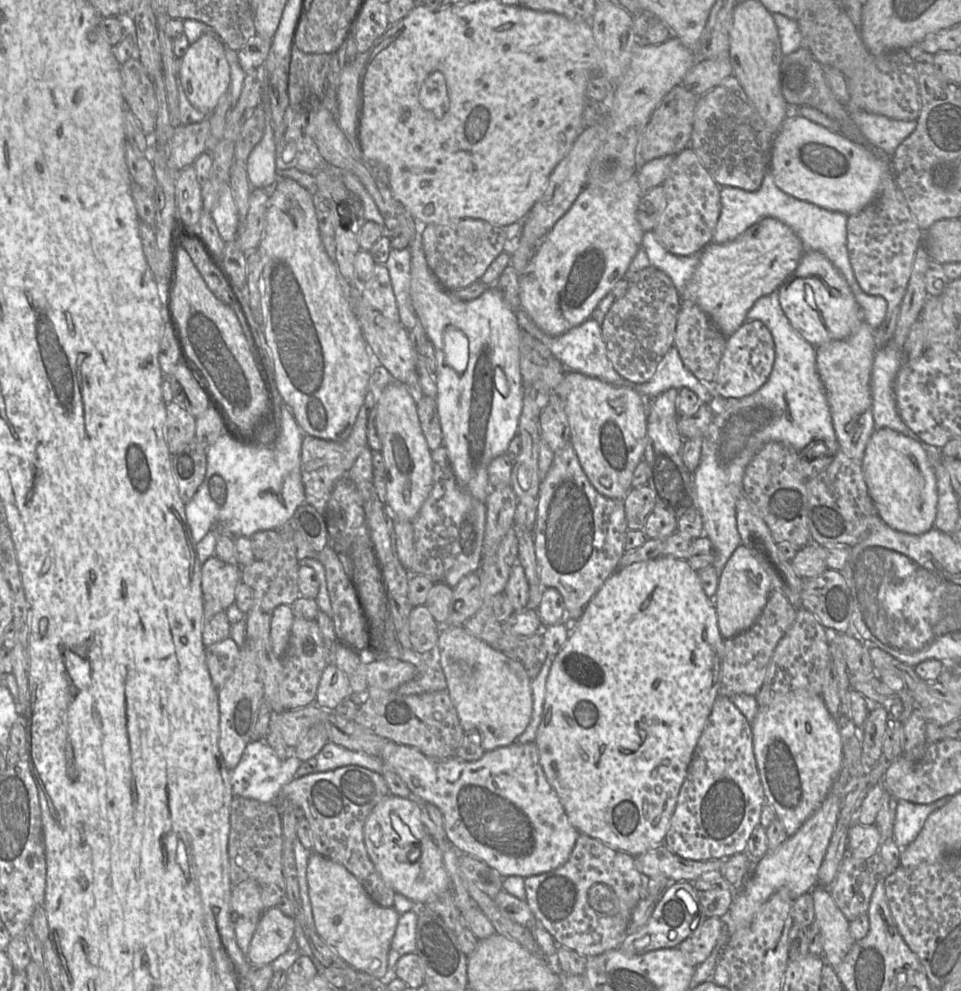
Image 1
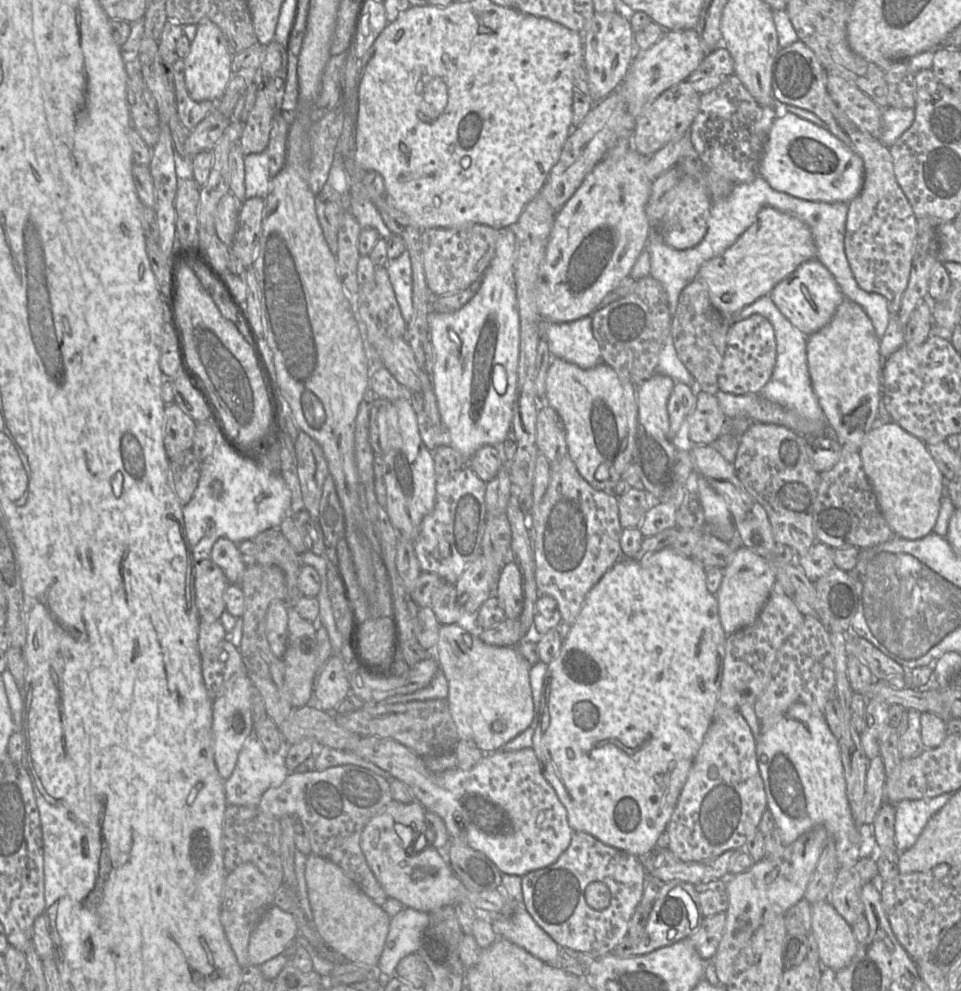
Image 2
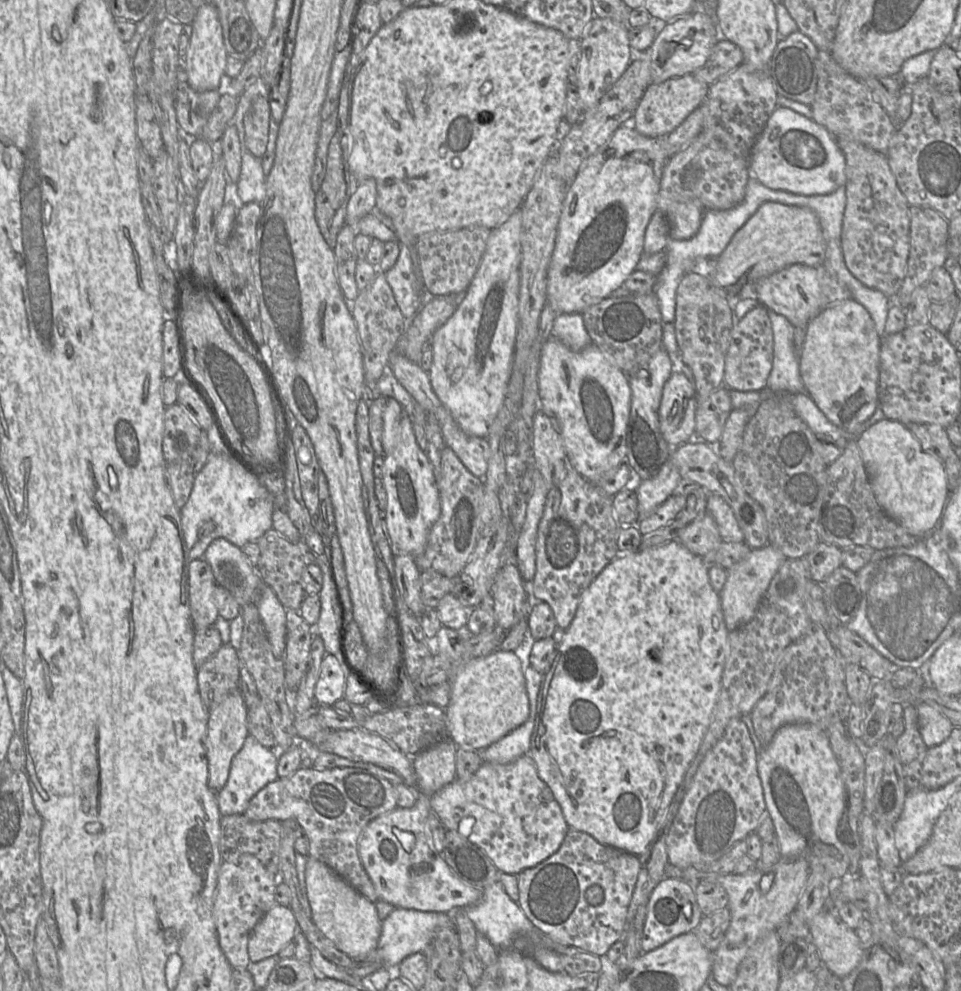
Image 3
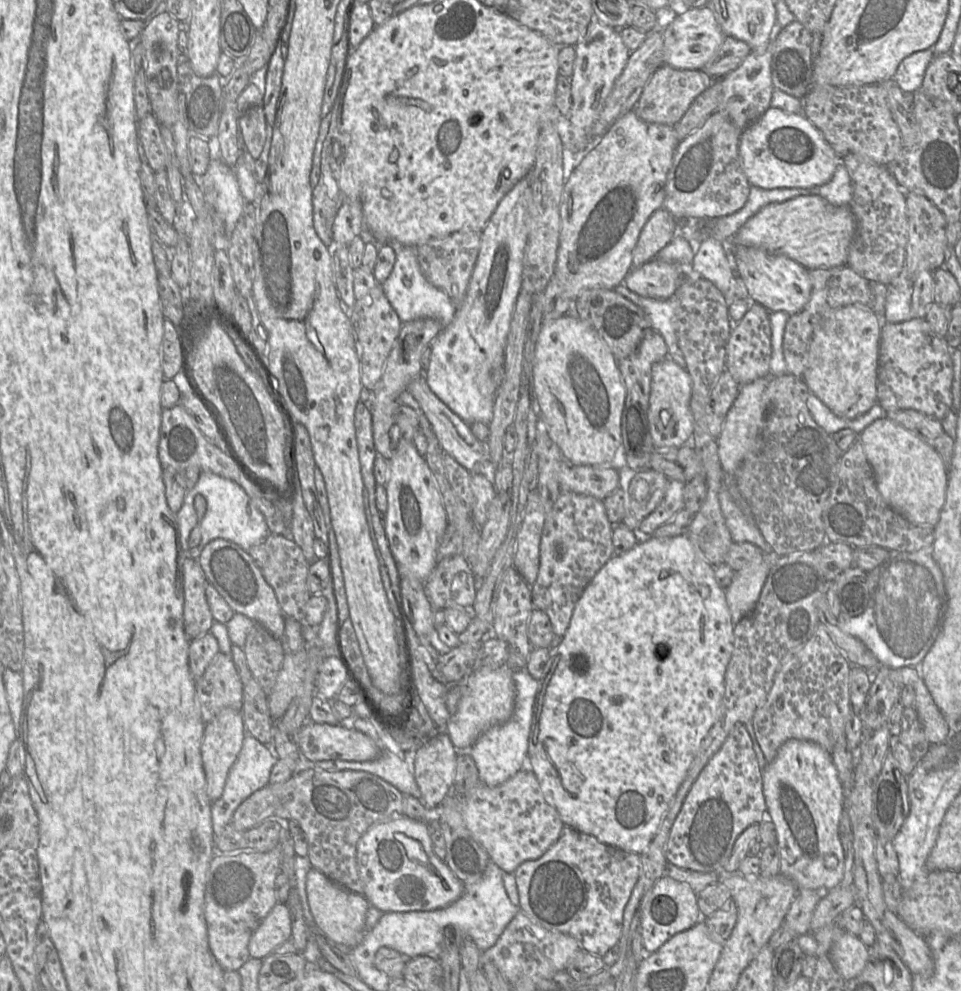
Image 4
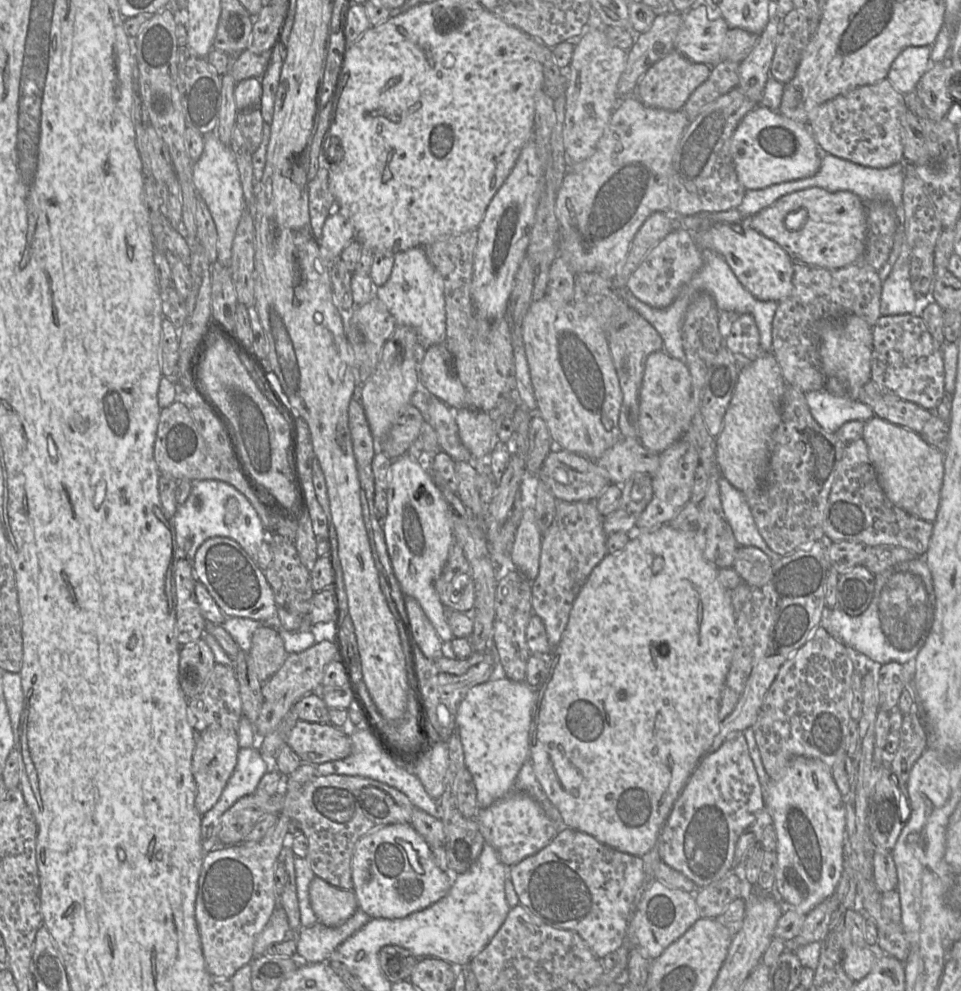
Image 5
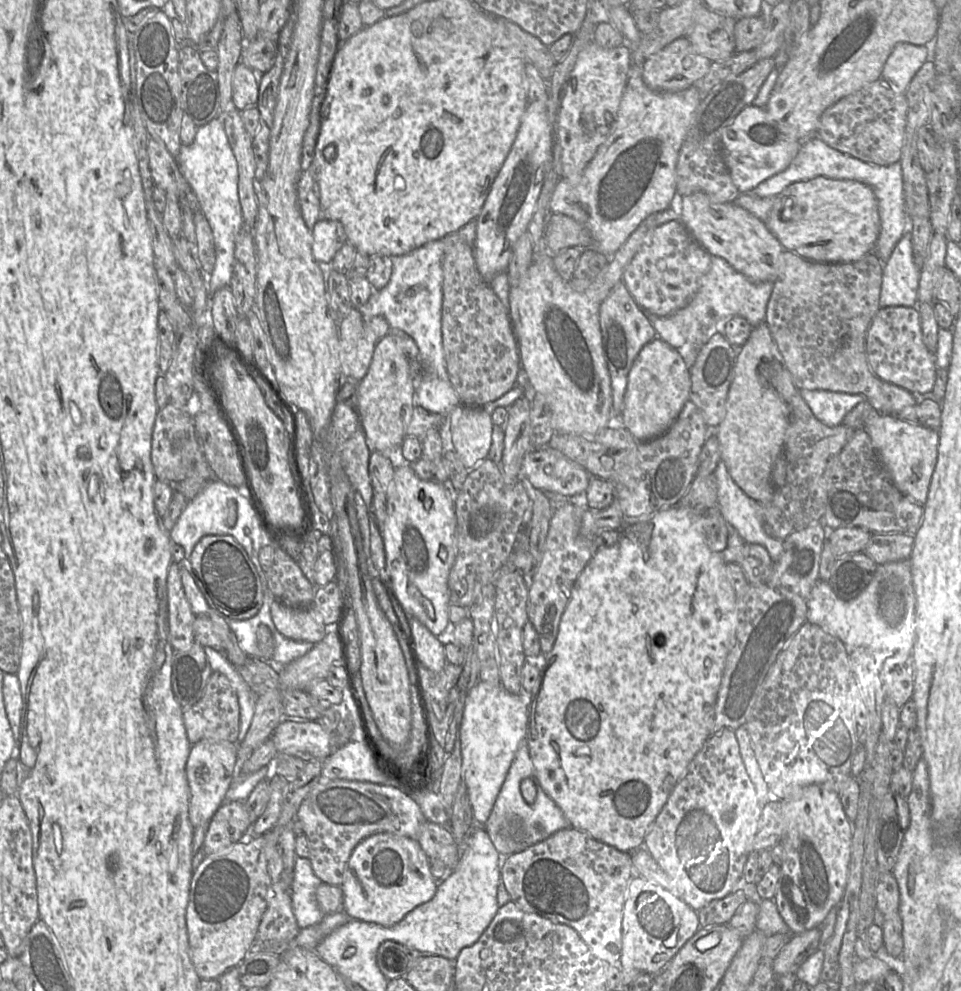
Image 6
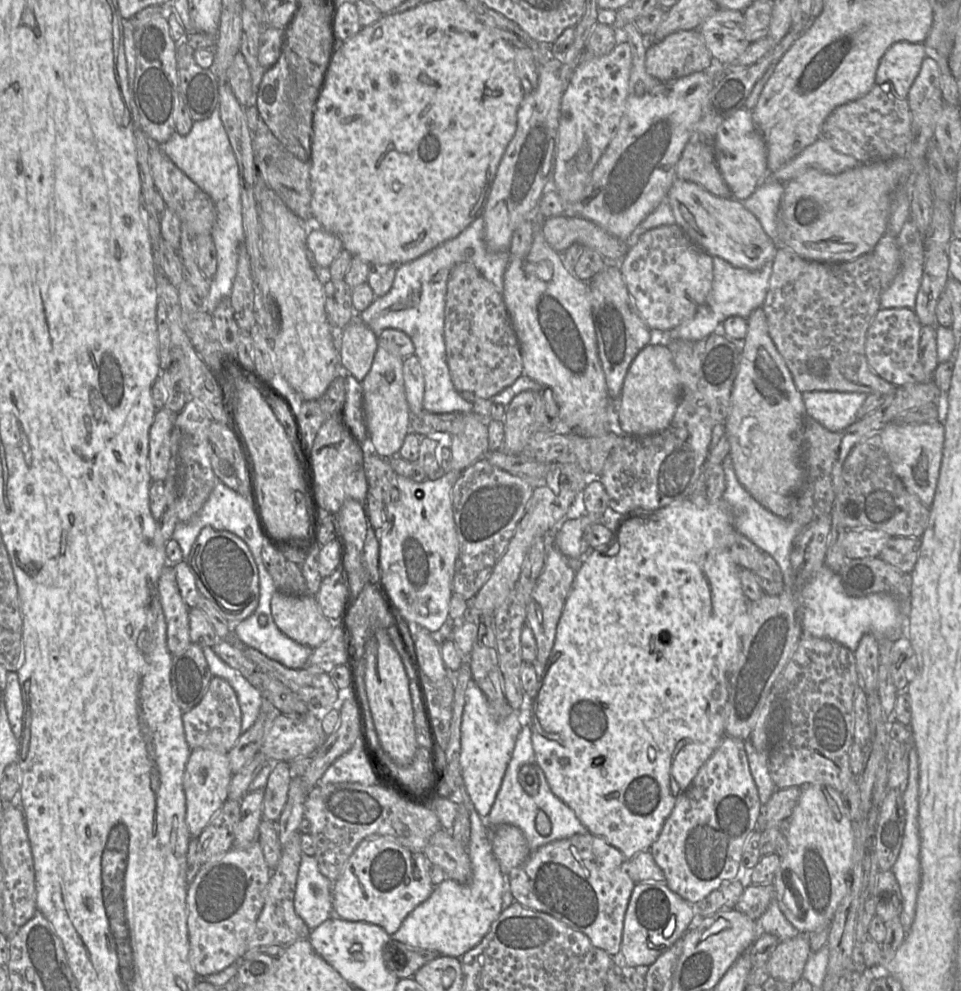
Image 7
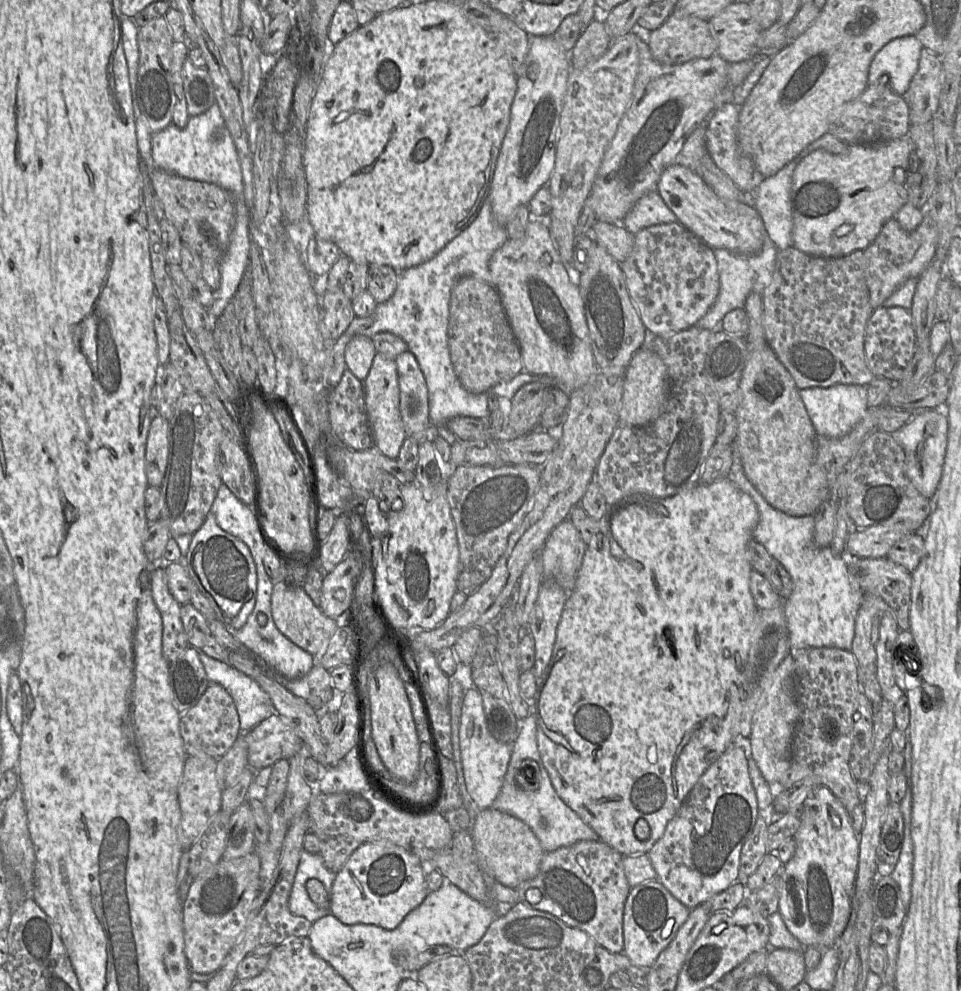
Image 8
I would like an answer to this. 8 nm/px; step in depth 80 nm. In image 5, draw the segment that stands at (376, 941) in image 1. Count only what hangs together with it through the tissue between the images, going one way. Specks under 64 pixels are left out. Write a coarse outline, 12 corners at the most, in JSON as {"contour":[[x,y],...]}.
{"contour":[[317,876],[309,895],[318,922],[341,926],[358,910],[353,890]]}

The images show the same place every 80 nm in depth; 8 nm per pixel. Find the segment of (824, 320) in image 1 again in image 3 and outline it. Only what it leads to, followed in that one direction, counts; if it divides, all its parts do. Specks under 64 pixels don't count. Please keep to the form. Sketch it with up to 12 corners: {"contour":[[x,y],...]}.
{"contour":[[790,265],[755,284],[755,298],[795,327],[826,307],[817,267]]}

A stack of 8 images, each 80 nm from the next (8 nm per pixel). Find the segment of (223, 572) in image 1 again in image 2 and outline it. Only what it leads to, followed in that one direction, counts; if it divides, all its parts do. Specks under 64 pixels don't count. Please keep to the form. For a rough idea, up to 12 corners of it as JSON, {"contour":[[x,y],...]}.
{"contour":[[210,559],[194,564],[195,603],[200,621],[225,611],[229,585]]}

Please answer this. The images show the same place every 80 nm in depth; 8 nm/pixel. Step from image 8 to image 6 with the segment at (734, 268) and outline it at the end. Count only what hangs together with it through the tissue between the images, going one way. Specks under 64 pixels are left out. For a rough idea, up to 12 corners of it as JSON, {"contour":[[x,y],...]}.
{"contour":[[711,256],[680,315],[688,368],[722,318],[766,319],[773,281],[752,282]]}

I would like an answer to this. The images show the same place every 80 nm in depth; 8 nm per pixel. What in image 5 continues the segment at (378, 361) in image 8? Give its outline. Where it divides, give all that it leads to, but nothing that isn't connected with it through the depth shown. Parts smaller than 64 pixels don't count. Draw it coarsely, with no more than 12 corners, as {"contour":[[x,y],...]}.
{"contour":[[397,325],[361,404],[376,441],[420,387],[412,327]]}

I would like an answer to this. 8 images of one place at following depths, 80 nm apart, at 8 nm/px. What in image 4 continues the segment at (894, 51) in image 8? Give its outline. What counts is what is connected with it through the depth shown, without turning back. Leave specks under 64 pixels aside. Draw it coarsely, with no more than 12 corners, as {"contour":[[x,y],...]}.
{"contour":[[933,49],[914,52],[893,79],[904,93],[922,86]]}

